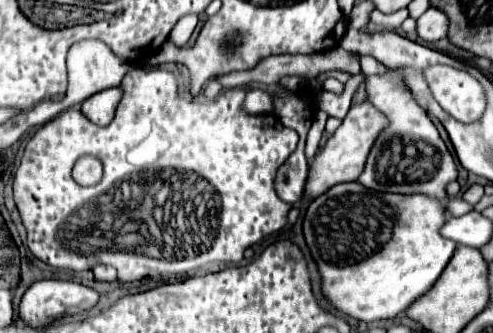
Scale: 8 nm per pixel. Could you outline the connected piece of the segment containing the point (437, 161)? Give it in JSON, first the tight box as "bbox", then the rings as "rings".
{"bbox":[358,68,458,202],"rings":[[[386,68],[384,74],[366,76],[366,100],[388,118],[388,126],[378,134],[370,148],[366,168],[358,182],[370,190],[392,194],[426,194],[444,202],[446,186],[458,178],[454,158],[440,138],[434,122],[424,108],[412,98],[404,82],[404,68]]]}

